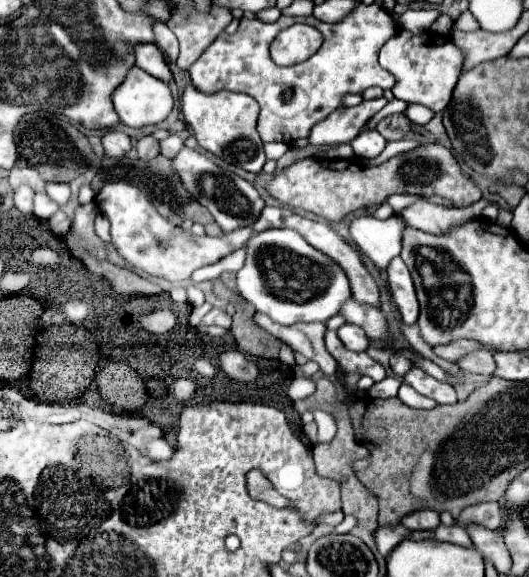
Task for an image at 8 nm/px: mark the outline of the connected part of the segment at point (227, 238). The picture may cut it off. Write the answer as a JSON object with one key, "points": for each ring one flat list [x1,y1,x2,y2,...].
{"points":[[125,181,111,183,115,184,105,184,97,193,95,203,101,209,101,213,105,213,111,221,113,247,129,265,153,277,163,277,167,281,189,279,195,267,217,263,231,251,243,247,251,237,251,229,245,227,245,229,237,229,233,235,223,235,217,239,215,237,195,239,191,231,185,231,175,223,171,223,169,219,165,219,163,215,159,215,143,191,135,189,132,184]]}

